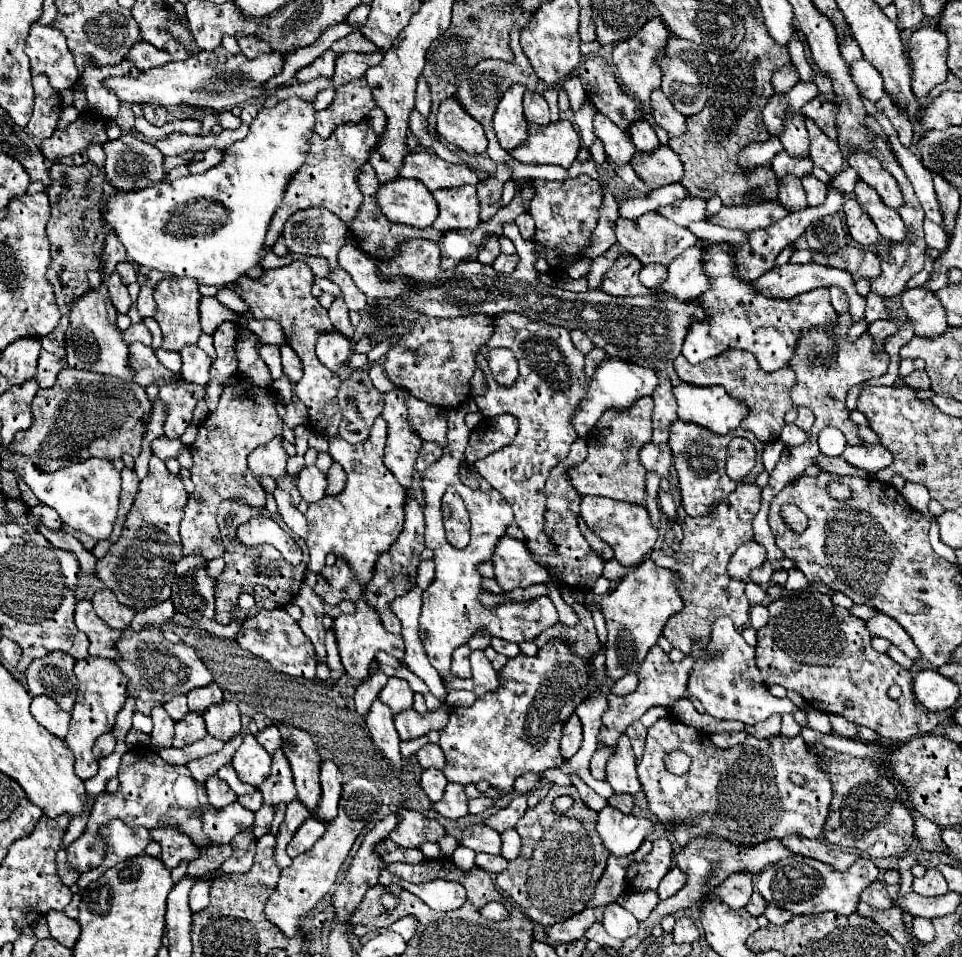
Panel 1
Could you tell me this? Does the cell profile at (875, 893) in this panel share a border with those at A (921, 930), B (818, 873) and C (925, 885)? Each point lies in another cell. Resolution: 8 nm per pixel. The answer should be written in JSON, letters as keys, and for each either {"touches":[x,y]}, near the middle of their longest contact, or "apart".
{"A":"apart","B":{"touches":[865,888]},"C":"apart"}

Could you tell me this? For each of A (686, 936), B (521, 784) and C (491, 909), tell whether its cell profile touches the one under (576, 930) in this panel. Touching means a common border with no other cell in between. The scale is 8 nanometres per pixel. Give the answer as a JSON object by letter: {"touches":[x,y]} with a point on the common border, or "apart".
{"A":"apart","B":"apart","C":"apart"}

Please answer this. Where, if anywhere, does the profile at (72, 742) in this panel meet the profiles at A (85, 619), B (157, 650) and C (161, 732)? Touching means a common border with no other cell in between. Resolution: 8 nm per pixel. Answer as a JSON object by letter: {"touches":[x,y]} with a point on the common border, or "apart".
{"A":{"touches":[101,656]},"B":{"touches":[123,675]},"C":"apart"}

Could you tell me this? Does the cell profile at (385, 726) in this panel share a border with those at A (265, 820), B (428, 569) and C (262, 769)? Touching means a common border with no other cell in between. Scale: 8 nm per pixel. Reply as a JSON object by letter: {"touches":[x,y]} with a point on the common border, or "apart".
{"A":"apart","B":"apart","C":"apart"}

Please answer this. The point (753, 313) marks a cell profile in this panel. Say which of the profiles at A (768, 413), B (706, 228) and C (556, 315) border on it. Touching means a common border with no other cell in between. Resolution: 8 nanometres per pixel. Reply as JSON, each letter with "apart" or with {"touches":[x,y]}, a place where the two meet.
{"A":{"touches":[739,349]},"B":{"touches":[720,242]},"C":{"touches":[691,322]}}

